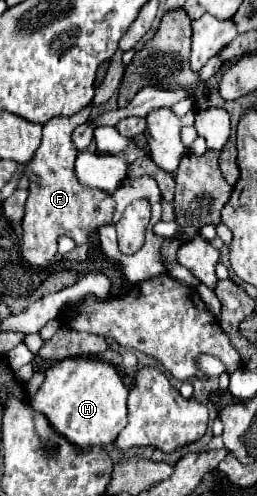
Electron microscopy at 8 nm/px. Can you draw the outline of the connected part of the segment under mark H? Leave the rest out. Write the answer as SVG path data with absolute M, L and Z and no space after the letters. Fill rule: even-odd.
M71 357L53 363L29 403L33 411L41 413L77 449L109 445L127 425L127 387L121 375L113 365L91 357Z

